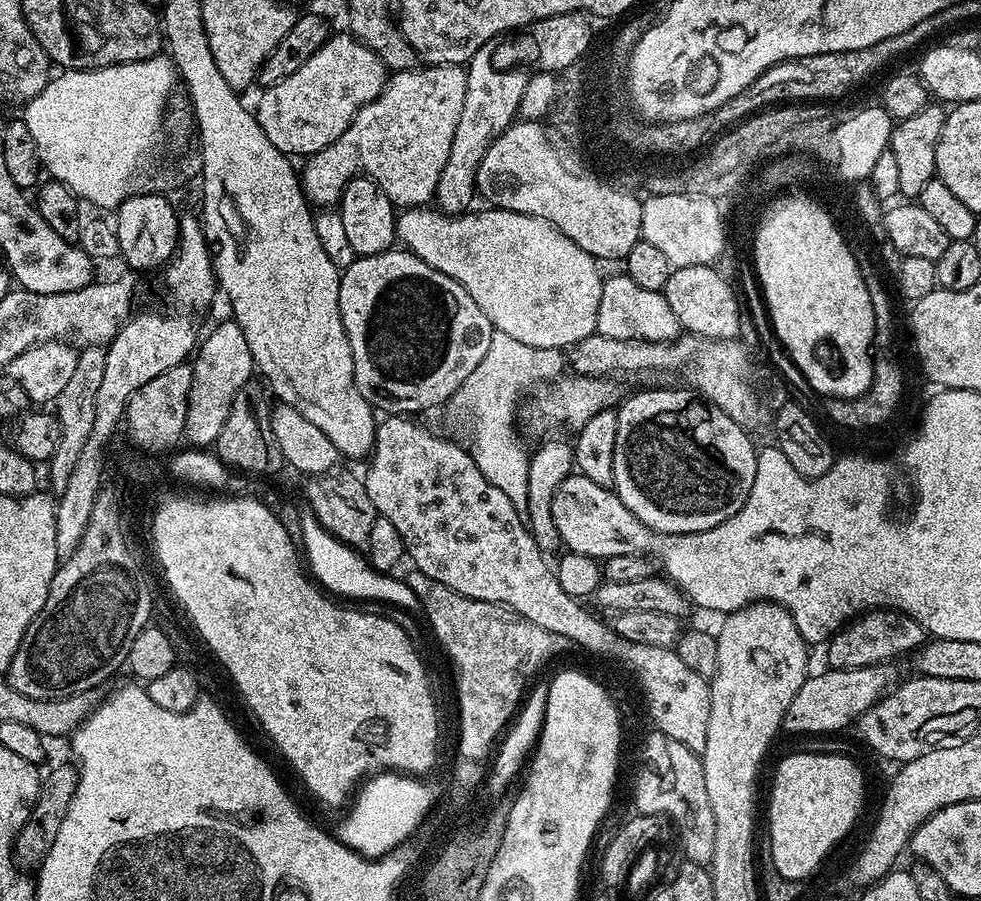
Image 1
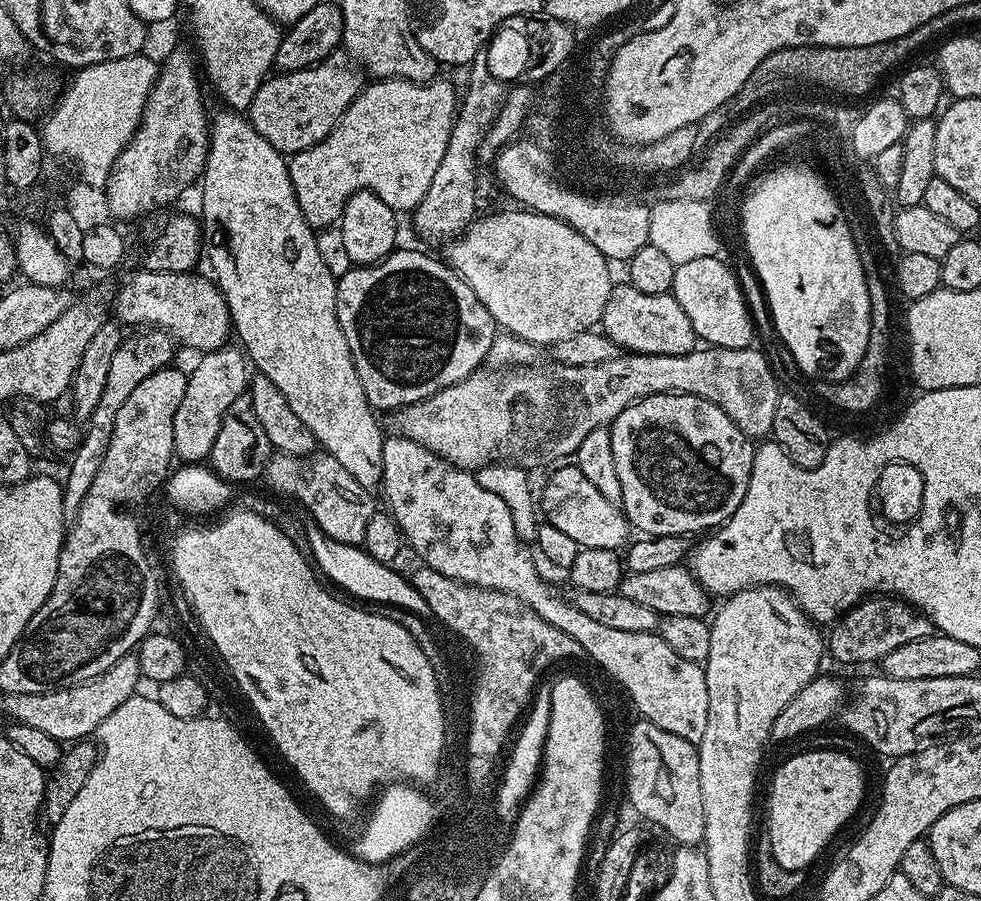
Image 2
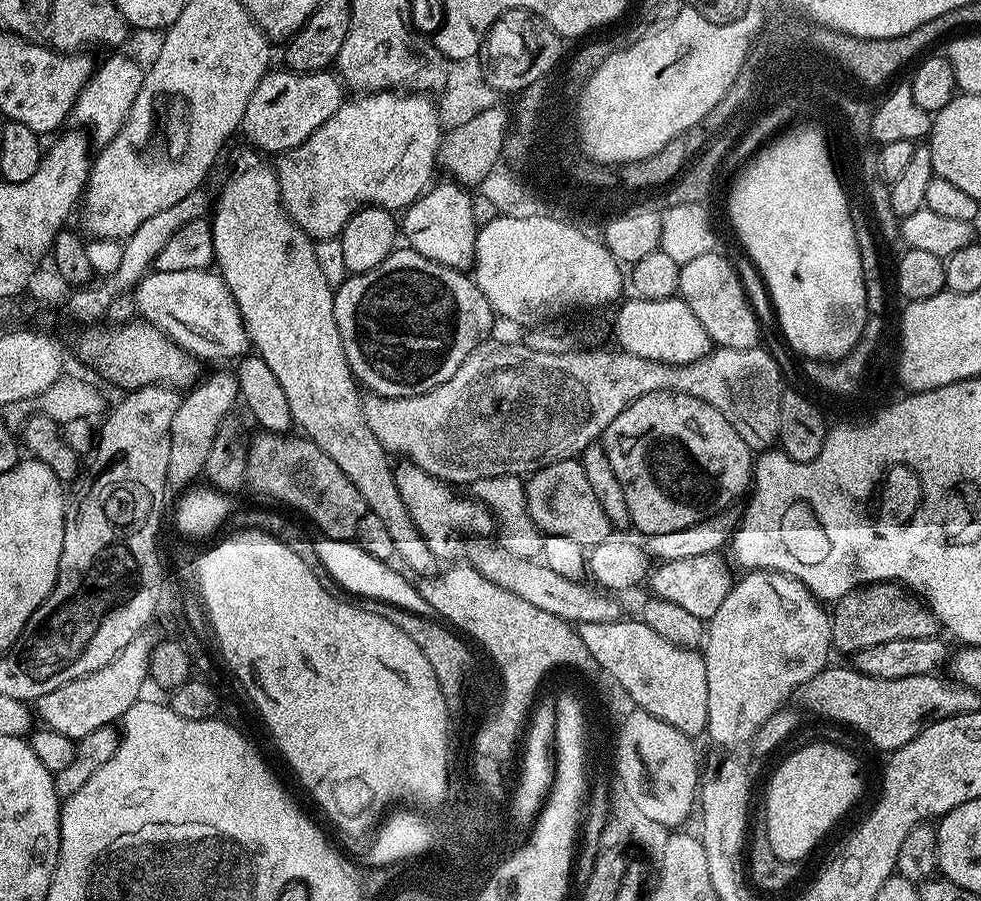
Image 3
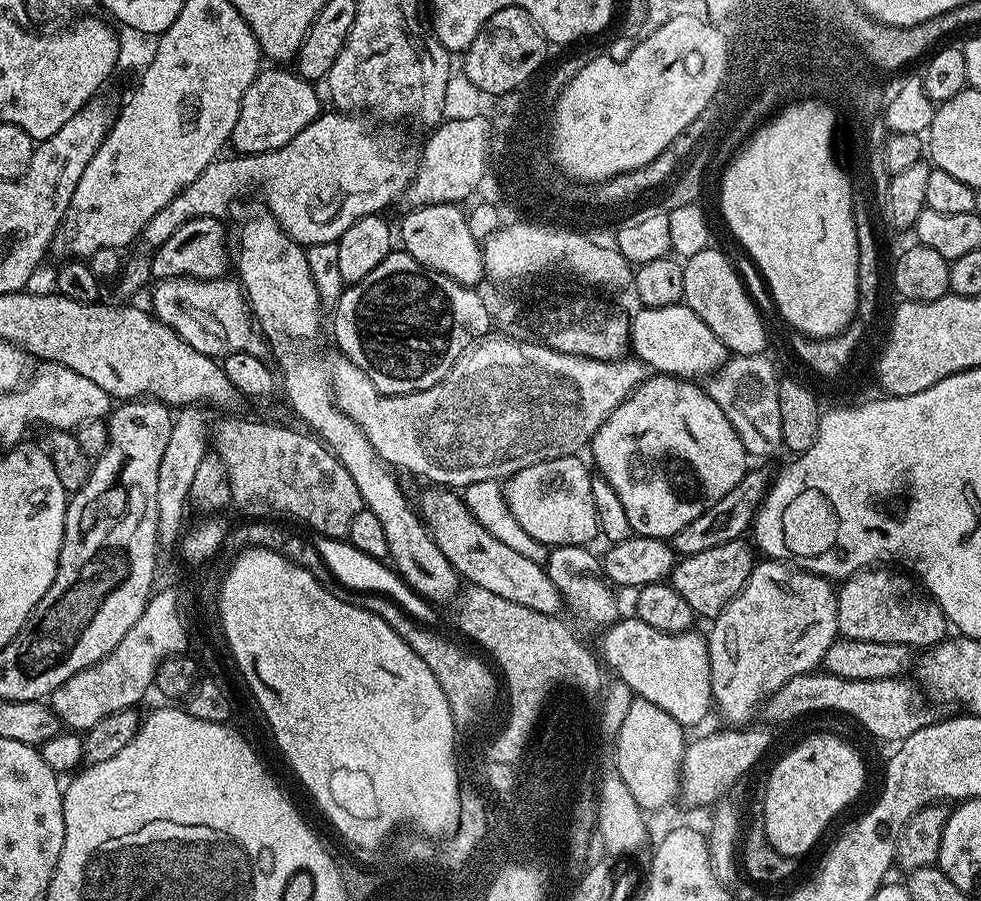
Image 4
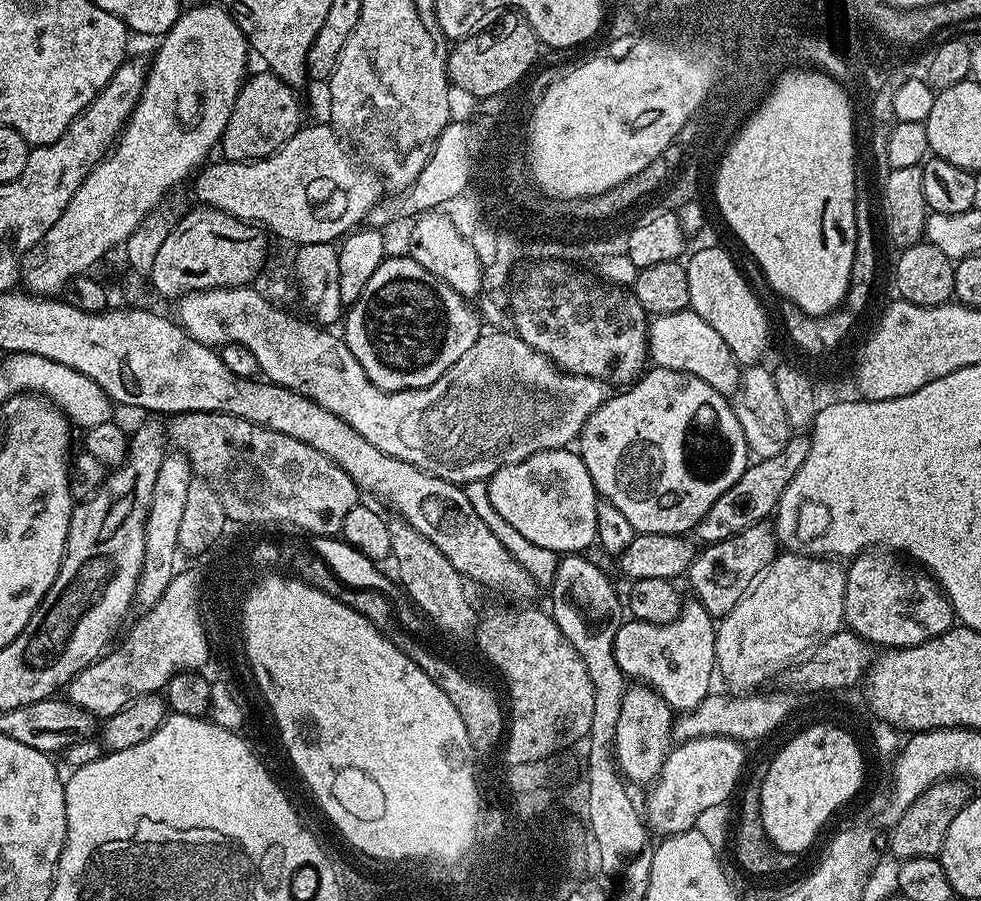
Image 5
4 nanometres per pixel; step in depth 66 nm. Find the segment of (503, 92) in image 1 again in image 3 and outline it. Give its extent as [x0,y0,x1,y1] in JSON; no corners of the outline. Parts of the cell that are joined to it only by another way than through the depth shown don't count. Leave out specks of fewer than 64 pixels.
[402,183,478,270]

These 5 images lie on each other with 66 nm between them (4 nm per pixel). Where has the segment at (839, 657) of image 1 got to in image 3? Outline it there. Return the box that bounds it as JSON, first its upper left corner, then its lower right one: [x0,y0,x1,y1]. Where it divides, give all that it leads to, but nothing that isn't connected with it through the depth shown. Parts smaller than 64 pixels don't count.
[831,583,941,654]

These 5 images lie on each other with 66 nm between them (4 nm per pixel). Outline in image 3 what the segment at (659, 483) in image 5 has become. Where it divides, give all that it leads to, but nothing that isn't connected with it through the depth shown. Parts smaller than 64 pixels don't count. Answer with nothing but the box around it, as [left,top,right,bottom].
[602,392,754,536]

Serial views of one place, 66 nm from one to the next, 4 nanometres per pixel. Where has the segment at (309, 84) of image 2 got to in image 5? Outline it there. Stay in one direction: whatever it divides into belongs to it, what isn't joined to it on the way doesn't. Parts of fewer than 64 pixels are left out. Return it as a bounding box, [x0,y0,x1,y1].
[218,72,302,160]

